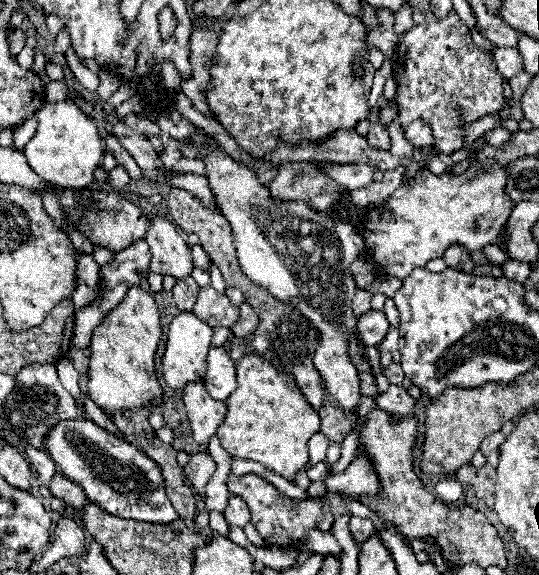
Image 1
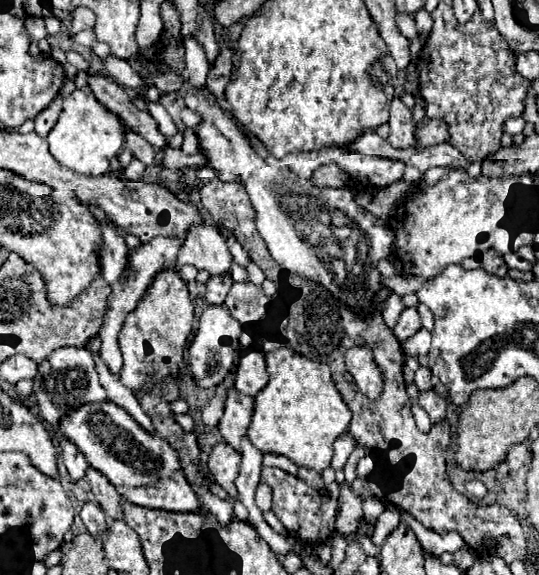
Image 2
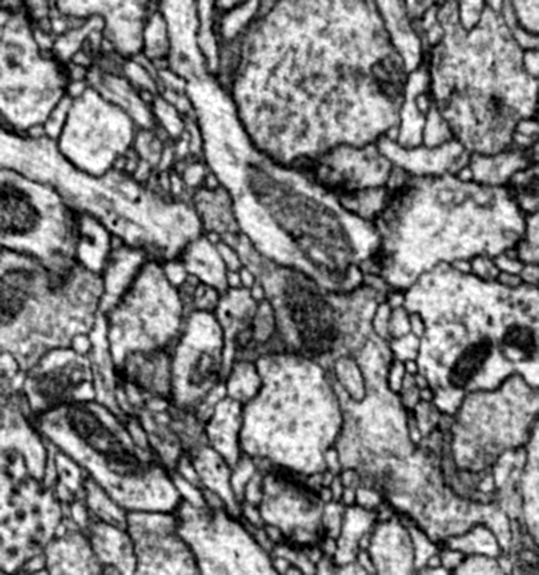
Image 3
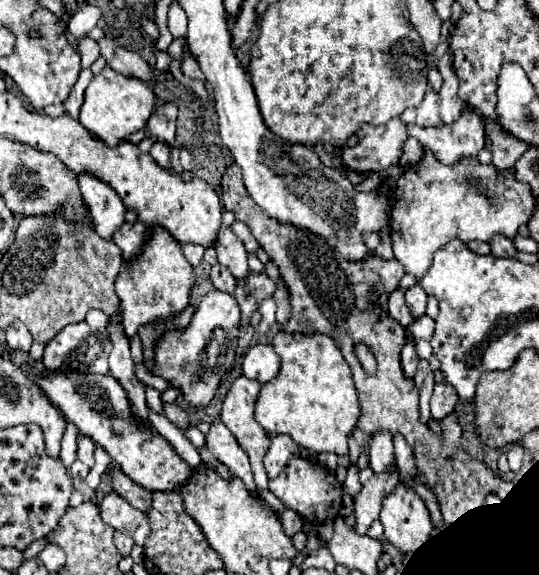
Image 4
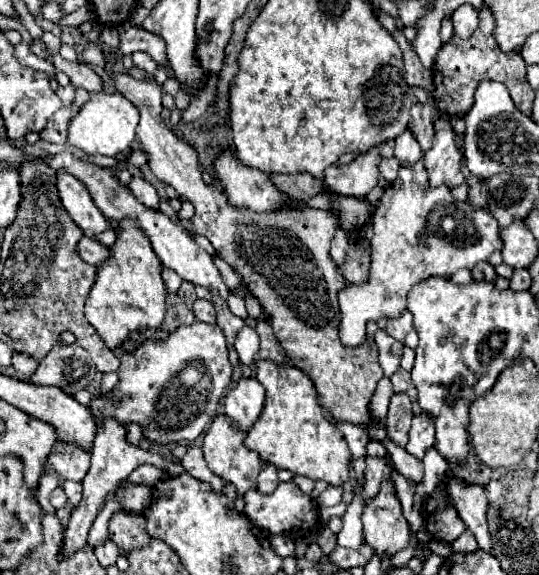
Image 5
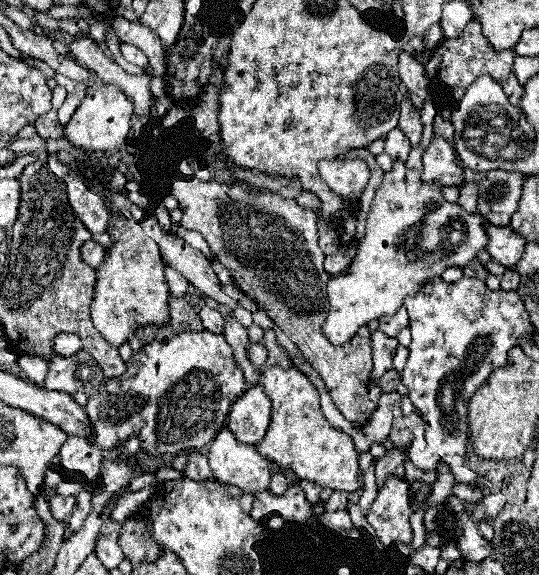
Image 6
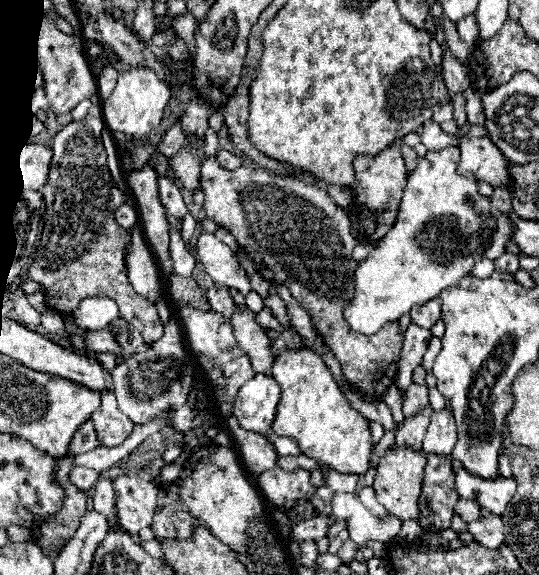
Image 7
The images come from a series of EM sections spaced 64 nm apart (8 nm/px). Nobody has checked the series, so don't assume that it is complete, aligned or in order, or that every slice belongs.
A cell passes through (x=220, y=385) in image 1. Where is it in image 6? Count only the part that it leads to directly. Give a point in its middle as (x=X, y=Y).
(x=249, y=419)

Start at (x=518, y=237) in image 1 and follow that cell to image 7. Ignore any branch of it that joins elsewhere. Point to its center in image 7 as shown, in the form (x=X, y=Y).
(x=533, y=237)

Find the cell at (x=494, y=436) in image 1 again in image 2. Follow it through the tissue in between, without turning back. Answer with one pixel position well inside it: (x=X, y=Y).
(x=518, y=453)

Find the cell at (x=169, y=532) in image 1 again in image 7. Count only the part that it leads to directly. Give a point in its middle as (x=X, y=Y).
(x=201, y=562)

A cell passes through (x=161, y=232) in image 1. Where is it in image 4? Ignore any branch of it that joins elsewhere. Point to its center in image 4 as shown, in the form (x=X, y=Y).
(x=231, y=251)

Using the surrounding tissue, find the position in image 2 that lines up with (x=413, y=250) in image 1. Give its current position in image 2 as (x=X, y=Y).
(x=448, y=247)

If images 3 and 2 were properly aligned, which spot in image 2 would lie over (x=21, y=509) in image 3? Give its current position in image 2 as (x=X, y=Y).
(x=30, y=508)

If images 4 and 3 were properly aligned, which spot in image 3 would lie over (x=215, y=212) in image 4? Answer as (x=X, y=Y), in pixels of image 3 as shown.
(x=197, y=236)

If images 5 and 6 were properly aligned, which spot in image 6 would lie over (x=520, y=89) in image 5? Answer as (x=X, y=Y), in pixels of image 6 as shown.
(x=513, y=84)

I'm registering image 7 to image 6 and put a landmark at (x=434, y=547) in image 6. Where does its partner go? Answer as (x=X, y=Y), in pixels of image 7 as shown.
(x=446, y=528)

